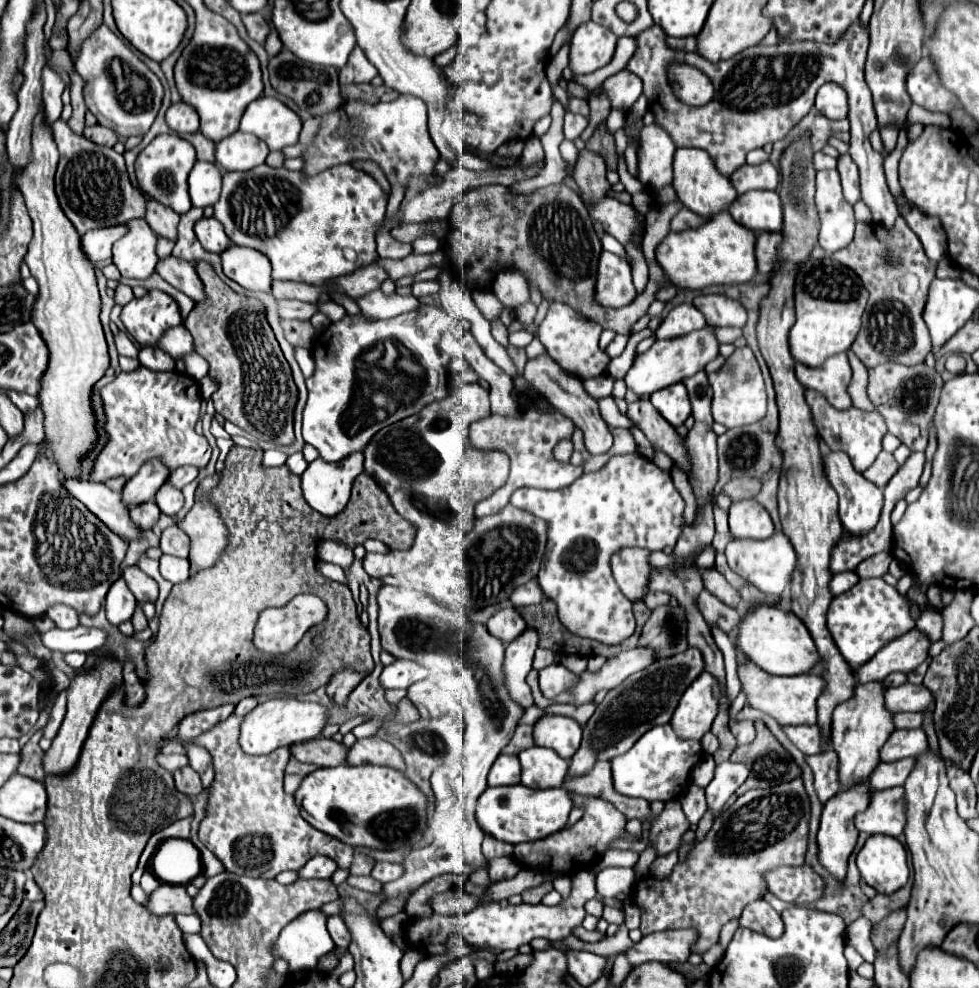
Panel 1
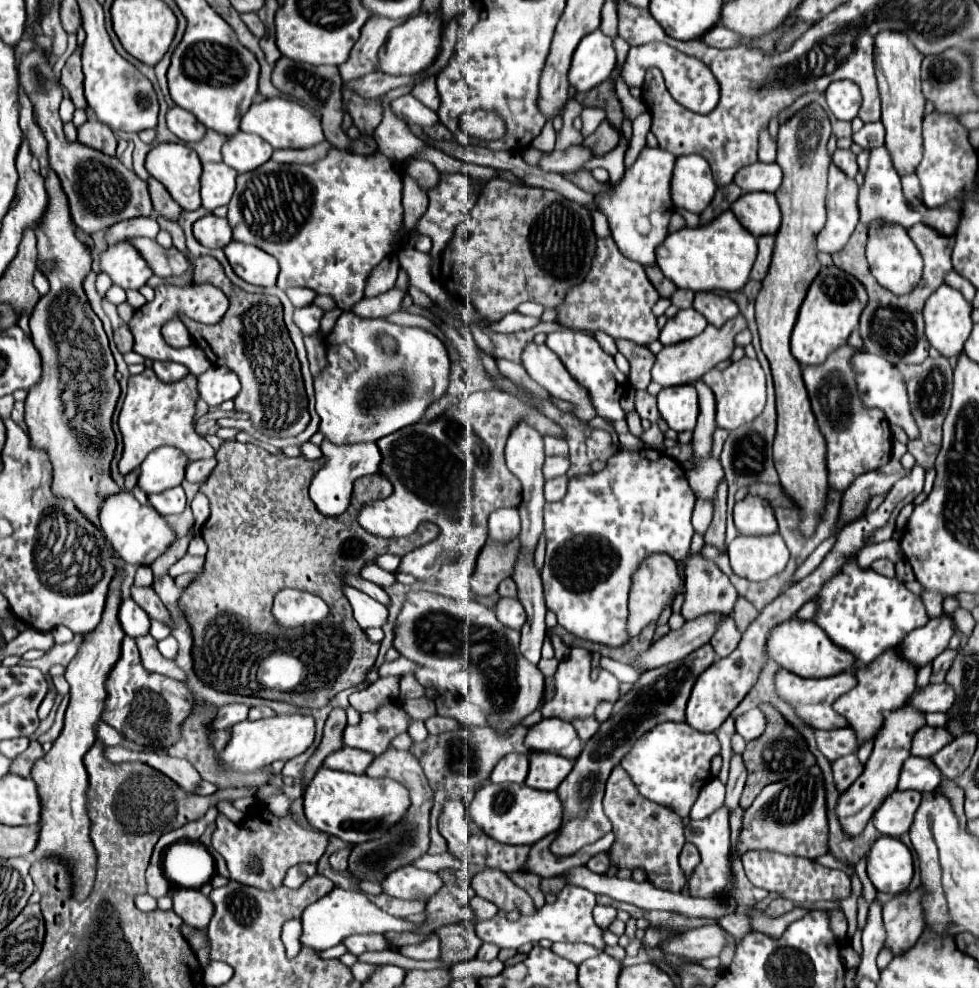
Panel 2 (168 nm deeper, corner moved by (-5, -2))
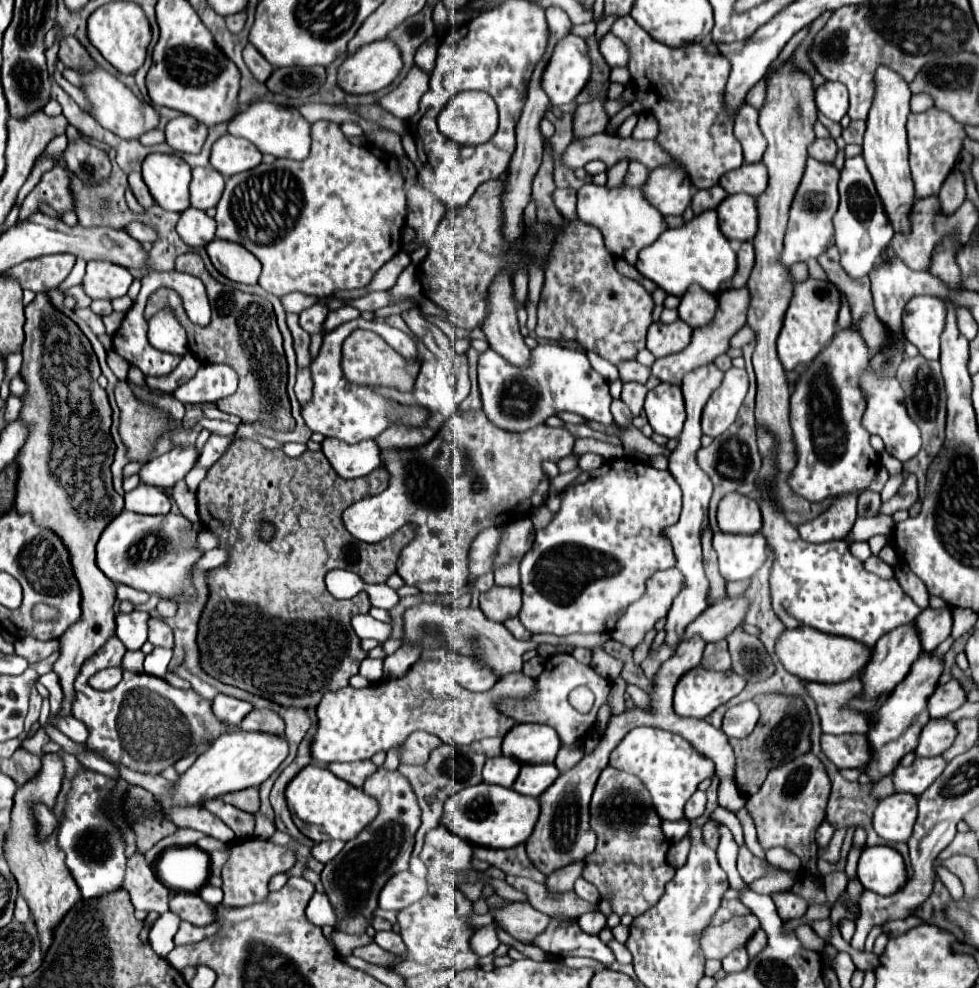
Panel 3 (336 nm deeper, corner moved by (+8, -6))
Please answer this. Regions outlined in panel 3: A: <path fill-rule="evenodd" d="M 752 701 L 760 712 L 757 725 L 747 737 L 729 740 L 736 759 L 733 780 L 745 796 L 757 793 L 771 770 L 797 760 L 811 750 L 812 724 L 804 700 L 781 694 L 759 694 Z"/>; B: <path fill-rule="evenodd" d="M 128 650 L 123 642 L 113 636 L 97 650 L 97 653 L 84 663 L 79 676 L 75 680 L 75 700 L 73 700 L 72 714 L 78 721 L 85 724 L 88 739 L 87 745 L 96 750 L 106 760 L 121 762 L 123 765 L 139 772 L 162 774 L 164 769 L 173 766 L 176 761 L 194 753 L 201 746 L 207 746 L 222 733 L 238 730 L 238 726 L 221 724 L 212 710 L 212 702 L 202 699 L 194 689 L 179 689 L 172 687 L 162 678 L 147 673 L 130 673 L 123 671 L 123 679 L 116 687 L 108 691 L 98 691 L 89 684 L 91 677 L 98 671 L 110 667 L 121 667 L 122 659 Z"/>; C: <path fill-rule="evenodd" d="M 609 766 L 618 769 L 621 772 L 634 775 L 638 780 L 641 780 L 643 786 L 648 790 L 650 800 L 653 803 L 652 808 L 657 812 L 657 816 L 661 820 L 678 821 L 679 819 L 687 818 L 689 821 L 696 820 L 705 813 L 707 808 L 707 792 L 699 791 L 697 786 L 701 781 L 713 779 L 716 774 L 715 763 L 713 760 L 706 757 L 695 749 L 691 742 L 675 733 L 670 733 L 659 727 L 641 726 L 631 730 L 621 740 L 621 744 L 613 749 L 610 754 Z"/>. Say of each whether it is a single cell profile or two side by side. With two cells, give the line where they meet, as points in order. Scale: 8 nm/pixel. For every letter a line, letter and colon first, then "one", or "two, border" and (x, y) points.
A: one
B: one
C: two, border (697, 790), (684, 804), (683, 814), (685, 817)

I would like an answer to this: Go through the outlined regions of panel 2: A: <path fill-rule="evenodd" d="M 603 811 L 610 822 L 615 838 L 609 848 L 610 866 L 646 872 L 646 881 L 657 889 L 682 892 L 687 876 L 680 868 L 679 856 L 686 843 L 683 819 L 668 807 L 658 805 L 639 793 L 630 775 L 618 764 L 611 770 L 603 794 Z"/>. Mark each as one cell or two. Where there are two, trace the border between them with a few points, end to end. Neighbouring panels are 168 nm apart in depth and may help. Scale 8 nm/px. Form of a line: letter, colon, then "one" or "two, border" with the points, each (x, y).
A: one

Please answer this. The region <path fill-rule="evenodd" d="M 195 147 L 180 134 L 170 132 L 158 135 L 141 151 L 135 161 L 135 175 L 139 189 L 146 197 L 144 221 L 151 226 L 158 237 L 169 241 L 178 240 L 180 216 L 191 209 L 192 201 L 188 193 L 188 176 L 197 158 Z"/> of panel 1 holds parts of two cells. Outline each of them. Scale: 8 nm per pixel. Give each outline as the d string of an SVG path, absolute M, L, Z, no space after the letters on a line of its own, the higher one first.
M171 131L169 134L153 138L135 161L134 168L139 189L143 194L173 209L179 216L184 215L192 206L188 193L188 176L197 161L195 152L193 144L175 132Z
M144 194L144 197L146 197L144 221L151 226L158 237L176 242L178 240L178 223L180 222L179 214L149 195Z

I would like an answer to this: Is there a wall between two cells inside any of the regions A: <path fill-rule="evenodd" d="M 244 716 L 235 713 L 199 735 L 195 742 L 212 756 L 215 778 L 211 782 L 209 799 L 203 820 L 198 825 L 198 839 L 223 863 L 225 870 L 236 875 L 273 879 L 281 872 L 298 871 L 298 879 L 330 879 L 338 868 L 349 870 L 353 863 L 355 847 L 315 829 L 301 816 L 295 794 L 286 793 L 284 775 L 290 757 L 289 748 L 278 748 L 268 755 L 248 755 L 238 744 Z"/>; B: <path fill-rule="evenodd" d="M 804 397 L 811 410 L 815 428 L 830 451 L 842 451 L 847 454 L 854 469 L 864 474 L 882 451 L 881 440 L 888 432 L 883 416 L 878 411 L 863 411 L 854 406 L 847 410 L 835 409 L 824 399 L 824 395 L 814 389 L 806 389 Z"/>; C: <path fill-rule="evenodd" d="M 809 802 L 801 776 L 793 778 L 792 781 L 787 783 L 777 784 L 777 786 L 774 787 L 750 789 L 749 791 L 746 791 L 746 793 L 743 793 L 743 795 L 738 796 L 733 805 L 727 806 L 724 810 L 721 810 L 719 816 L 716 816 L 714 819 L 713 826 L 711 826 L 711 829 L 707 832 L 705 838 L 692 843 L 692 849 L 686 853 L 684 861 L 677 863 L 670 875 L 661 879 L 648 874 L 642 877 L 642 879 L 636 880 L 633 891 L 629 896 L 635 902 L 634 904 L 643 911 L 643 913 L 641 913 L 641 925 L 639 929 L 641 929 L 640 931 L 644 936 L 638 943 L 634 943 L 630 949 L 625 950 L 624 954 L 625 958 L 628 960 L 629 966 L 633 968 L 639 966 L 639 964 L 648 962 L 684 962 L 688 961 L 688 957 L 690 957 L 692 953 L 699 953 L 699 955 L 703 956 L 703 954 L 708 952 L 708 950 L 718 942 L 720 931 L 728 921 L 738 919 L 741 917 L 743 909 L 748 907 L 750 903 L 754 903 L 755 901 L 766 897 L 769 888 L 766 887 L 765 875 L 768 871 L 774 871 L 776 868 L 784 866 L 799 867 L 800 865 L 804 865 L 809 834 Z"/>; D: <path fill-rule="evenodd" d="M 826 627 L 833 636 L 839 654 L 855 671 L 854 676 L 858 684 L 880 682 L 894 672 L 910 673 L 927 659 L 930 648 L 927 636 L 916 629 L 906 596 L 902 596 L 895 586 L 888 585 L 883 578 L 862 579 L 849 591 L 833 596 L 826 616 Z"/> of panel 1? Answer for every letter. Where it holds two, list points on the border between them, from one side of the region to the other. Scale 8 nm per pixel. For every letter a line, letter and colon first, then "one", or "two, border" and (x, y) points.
A: two, border (338, 867), (332, 858), (316, 855), (298, 872)
B: one
C: two, border (644, 935), (652, 931), (690, 928), (696, 933), (696, 939), (691, 948), (692, 952)
D: two, border (915, 628), (913, 627), (907, 633), (894, 638), (854, 670)

